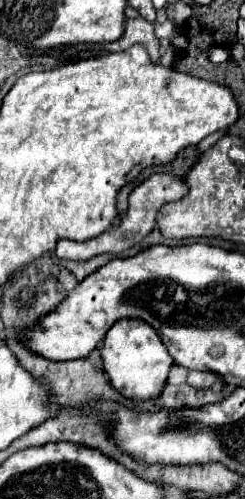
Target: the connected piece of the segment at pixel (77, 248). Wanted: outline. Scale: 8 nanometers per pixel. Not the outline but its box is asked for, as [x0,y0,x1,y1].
[55,174,187,262]

